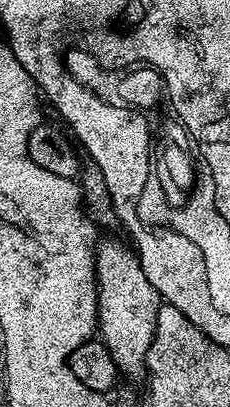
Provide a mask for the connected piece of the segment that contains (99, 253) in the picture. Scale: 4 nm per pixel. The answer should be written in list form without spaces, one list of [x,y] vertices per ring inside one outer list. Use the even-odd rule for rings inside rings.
[[[105,241],[96,246],[97,324],[99,339],[117,364],[116,372],[140,378],[145,368],[145,355],[155,335],[162,302],[158,300],[155,287],[147,283],[147,275],[143,275],[136,252],[126,245],[121,241]]]

